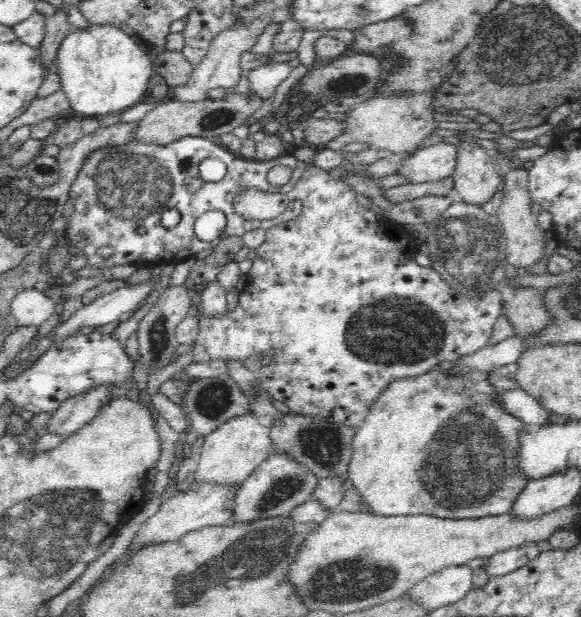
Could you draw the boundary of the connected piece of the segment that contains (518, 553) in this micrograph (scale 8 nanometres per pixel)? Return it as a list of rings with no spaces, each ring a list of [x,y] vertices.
[[[527,542],[519,547],[512,547],[487,559],[486,571],[491,577],[503,577],[511,571],[517,571],[537,559],[540,549],[535,542]]]

